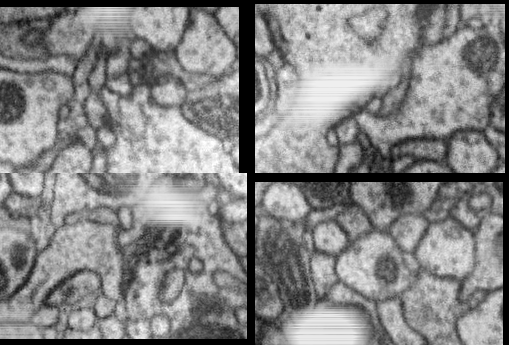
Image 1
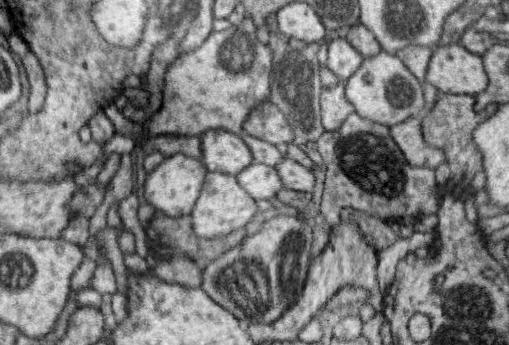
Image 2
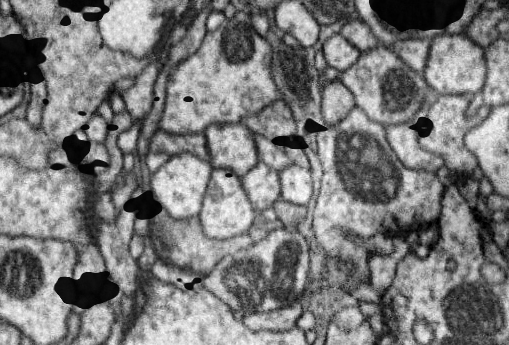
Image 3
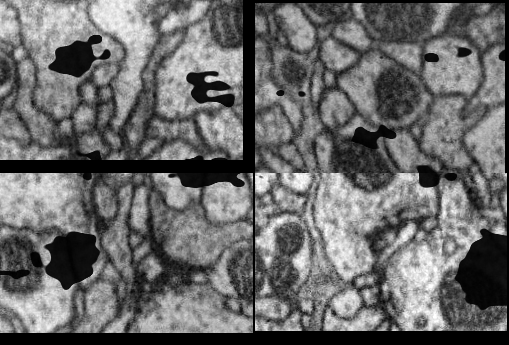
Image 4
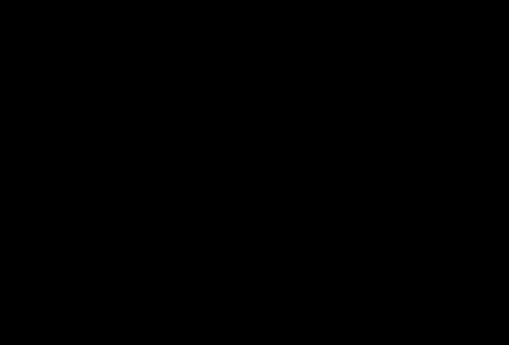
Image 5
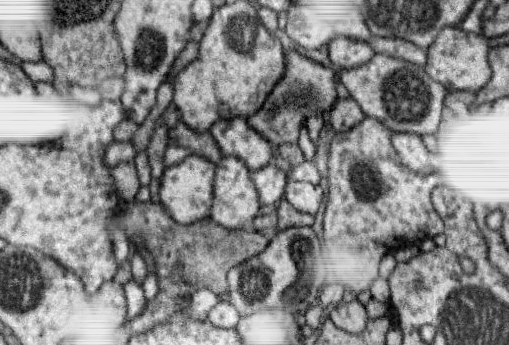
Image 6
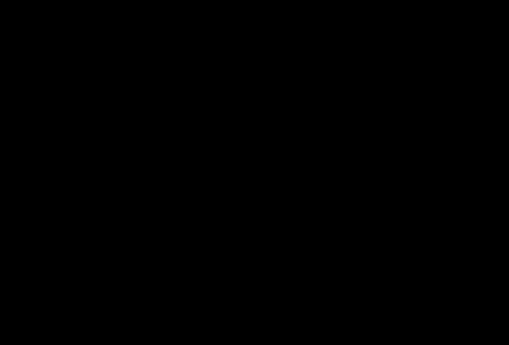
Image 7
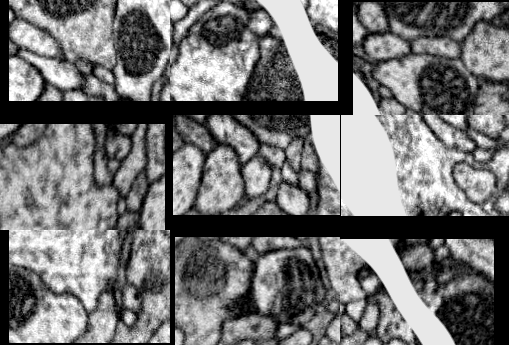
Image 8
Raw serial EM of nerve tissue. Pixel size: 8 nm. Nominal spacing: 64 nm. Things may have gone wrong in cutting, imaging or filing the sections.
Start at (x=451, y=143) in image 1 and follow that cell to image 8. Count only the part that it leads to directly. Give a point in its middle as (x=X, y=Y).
(x=227, y=132)

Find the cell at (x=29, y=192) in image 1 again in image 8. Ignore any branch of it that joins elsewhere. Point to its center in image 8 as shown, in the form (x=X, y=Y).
(x=293, y=199)

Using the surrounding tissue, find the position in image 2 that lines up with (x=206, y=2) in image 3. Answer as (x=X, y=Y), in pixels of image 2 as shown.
(x=207, y=7)

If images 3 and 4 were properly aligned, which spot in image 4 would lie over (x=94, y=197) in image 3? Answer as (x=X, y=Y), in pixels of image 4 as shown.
(x=92, y=185)

